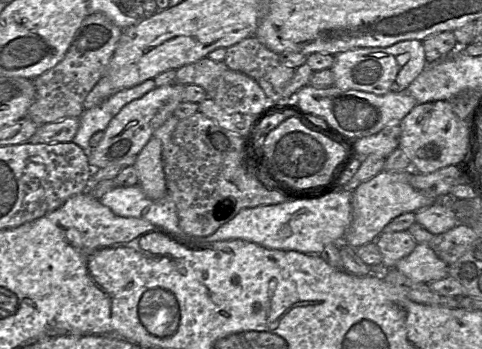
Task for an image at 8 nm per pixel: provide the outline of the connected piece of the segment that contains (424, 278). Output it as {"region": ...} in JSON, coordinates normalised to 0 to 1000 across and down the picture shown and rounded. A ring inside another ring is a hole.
{"region":[[[867,696],[846,734],[824,751],[820,768],[861,808],[890,814],[929,794],[929,762],[888,696]]]}

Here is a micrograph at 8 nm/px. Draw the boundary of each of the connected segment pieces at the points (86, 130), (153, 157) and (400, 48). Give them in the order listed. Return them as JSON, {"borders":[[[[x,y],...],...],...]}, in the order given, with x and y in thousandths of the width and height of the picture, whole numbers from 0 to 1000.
{"borders":[[[[305,226],[286,244],[245,261],[201,304],[172,315],[164,332],[164,367],[149,407],[183,436],[189,427],[187,393],[197,378],[216,375],[255,304],[322,249],[320,226]]],[[[315,390],[284,441],[276,467],[286,499],[286,527],[301,559],[332,573],[346,556],[346,530],[336,461],[336,410]]],[[[840,115],[805,135],[730,138],[691,160],[693,181],[685,201],[695,249],[780,272],[842,258],[886,186],[878,123],[869,115]]]]}

